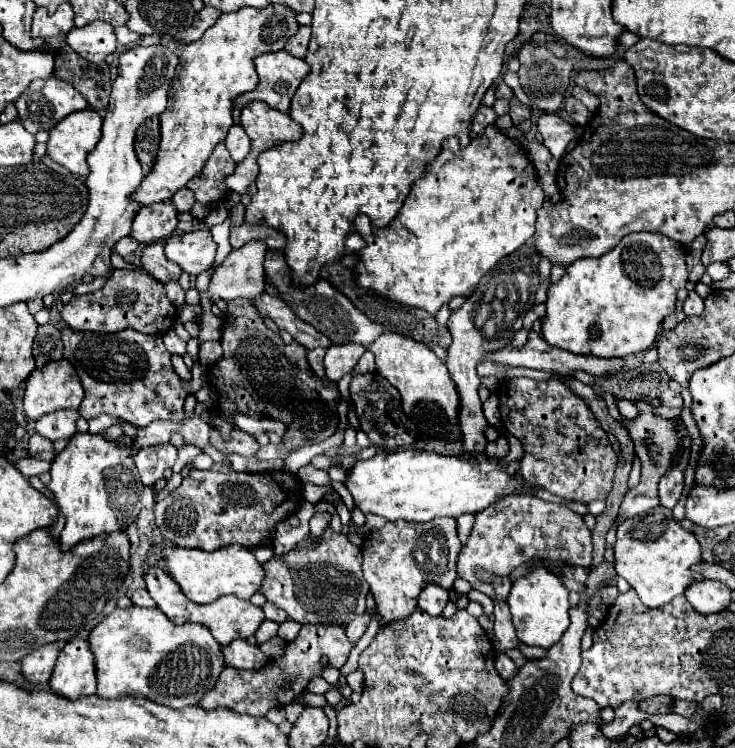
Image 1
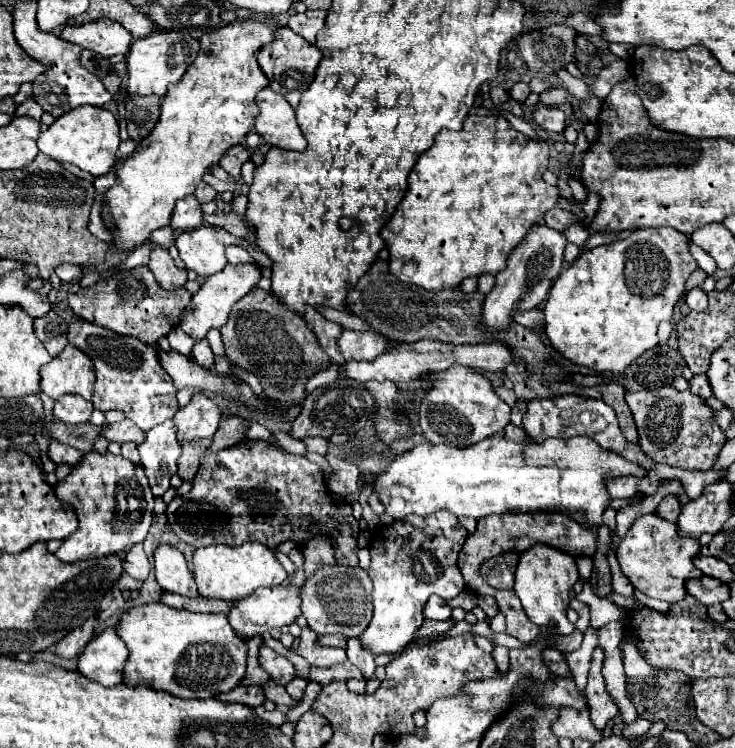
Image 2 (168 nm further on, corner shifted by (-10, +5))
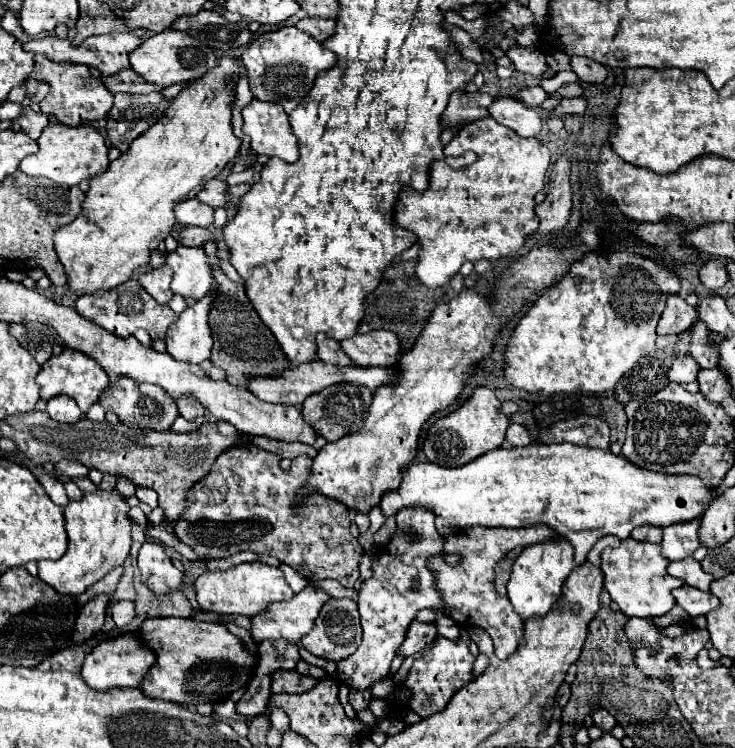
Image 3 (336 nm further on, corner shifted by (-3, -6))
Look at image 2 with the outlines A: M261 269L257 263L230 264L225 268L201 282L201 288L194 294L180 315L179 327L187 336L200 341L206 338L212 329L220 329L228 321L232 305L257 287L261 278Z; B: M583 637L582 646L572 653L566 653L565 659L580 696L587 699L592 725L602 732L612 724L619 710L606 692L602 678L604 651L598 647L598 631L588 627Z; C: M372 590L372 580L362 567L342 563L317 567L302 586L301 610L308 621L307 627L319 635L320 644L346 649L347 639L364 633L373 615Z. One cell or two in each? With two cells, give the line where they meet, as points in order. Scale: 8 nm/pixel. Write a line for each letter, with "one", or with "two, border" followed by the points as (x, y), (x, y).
A: one
B: two, border (597, 647), (591, 654), (587, 682), (584, 685), (585, 696)
C: two, border (319, 636), (324, 634), (341, 634), (346, 639)

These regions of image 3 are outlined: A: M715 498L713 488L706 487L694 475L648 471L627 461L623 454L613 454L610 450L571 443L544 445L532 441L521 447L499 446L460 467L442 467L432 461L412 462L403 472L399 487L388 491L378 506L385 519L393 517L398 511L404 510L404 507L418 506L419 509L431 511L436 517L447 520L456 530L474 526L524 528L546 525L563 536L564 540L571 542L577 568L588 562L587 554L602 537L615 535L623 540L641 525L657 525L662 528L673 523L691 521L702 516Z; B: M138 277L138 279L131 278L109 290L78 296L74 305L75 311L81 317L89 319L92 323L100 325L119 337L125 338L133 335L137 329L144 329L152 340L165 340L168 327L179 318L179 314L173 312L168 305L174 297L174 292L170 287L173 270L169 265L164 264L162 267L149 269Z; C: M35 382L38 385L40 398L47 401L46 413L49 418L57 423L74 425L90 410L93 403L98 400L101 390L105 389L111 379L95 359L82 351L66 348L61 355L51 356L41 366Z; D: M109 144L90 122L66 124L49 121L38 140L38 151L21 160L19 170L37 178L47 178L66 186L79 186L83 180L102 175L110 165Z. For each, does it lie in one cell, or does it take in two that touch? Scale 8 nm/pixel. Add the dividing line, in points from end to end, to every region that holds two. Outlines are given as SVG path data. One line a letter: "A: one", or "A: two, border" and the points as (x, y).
A: one
B: two, border (138, 279), (138, 282), (158, 302), (167, 304)
C: two, border (47, 401), (51, 397), (63, 394), (71, 398), (83, 414)
D: one

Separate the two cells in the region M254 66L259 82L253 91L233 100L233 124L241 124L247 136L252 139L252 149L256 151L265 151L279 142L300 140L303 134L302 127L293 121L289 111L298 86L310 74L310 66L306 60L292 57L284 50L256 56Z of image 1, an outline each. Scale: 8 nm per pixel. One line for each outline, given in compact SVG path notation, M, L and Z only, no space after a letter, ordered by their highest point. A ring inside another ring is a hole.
M284 50L256 56L254 66L259 82L253 91L244 93L233 100L233 108L231 109L233 124L240 124L241 109L252 101L263 101L273 109L289 114L292 97L294 97L298 86L310 74L310 66L306 63L306 60L292 57L291 54L286 53Z
M252 101L241 109L240 124L252 139L252 149L265 151L274 144L298 141L303 130L287 113L273 109L263 101Z

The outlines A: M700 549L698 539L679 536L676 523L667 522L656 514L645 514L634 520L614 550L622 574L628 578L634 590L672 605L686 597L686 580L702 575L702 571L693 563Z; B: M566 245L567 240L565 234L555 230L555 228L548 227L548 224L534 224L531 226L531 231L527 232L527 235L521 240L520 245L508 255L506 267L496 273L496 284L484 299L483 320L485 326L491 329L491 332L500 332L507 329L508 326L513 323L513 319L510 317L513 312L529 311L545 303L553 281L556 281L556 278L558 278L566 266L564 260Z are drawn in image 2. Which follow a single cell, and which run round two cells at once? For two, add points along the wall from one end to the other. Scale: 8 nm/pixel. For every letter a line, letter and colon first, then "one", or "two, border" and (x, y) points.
A: one
B: one

